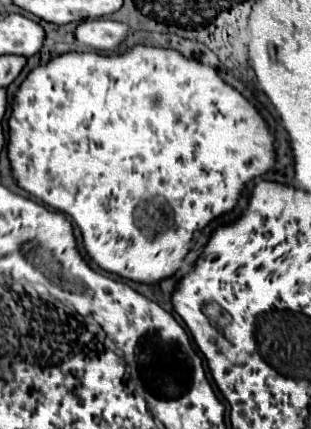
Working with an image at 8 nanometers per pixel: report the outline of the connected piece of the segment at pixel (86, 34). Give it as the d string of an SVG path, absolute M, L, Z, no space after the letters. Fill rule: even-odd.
M110 19L82 21L74 31L76 41L94 51L112 51L126 39L126 33L128 33L128 25Z

